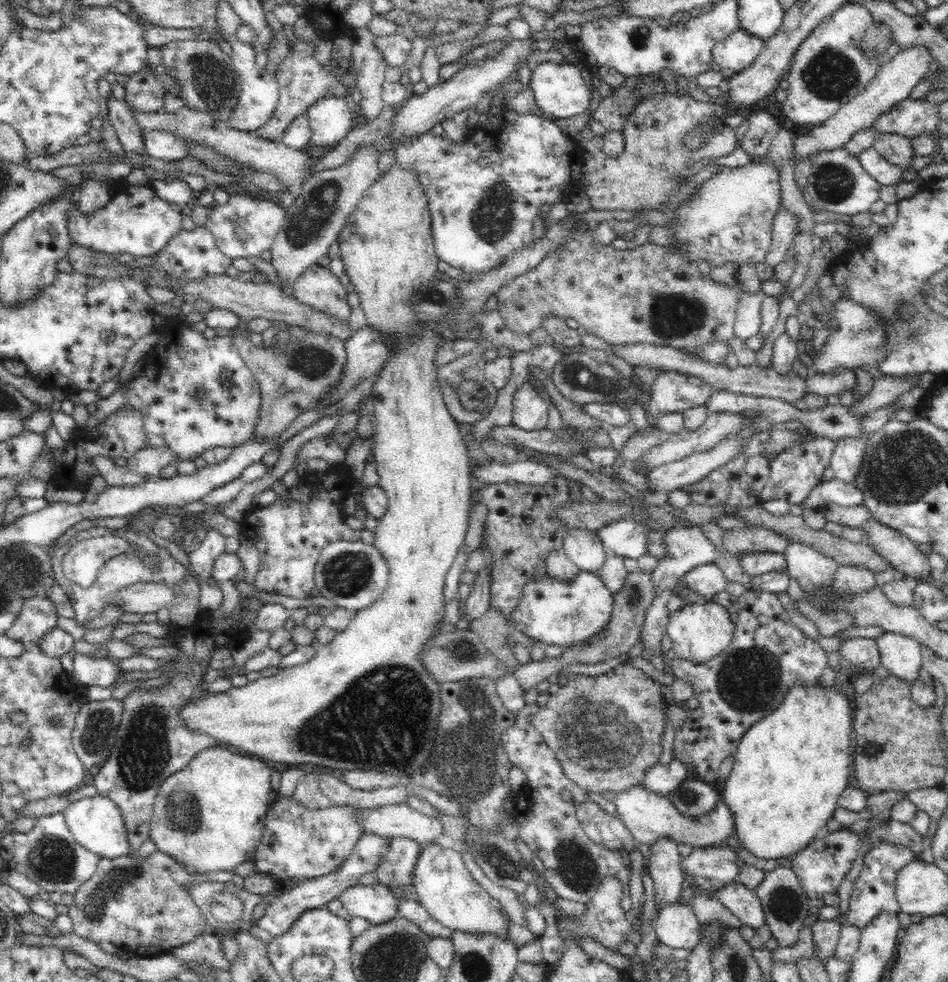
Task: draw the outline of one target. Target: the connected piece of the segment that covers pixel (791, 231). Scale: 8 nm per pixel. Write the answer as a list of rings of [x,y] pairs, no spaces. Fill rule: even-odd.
[[[782,204],[778,207],[773,218],[773,229],[771,232],[771,245],[765,256],[765,262],[774,269],[779,262],[782,262],[785,251],[789,246],[794,246],[793,240],[797,232],[795,218]]]

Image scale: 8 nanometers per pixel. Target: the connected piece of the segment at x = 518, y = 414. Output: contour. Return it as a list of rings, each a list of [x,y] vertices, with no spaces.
[[[524,387],[514,396],[511,425],[525,431],[540,430],[548,423],[549,409],[534,389]]]

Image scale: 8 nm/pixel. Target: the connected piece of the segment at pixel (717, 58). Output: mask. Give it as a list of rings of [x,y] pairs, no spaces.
[[[740,27],[724,40],[716,42],[713,61],[727,75],[733,75],[750,66],[764,48],[765,40]]]

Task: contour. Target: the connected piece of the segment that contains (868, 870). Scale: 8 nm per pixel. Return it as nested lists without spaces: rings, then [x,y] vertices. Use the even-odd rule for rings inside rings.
[[[884,844],[868,851],[863,860],[864,869],[851,893],[849,909],[847,910],[848,923],[863,929],[882,912],[899,913],[901,910],[895,896],[896,882],[900,872],[915,859],[912,851],[890,844]]]

